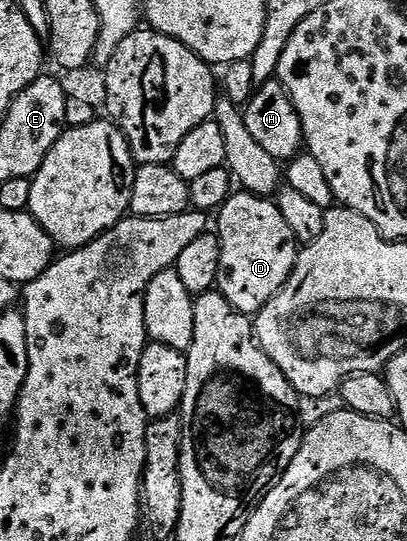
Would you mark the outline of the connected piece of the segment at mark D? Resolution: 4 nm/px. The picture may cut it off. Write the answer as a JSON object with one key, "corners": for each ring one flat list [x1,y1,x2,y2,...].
{"corners":[[234,193,215,215,215,234,221,243,216,290,239,315,256,317,283,289,297,264,299,244,283,221,272,198]]}

